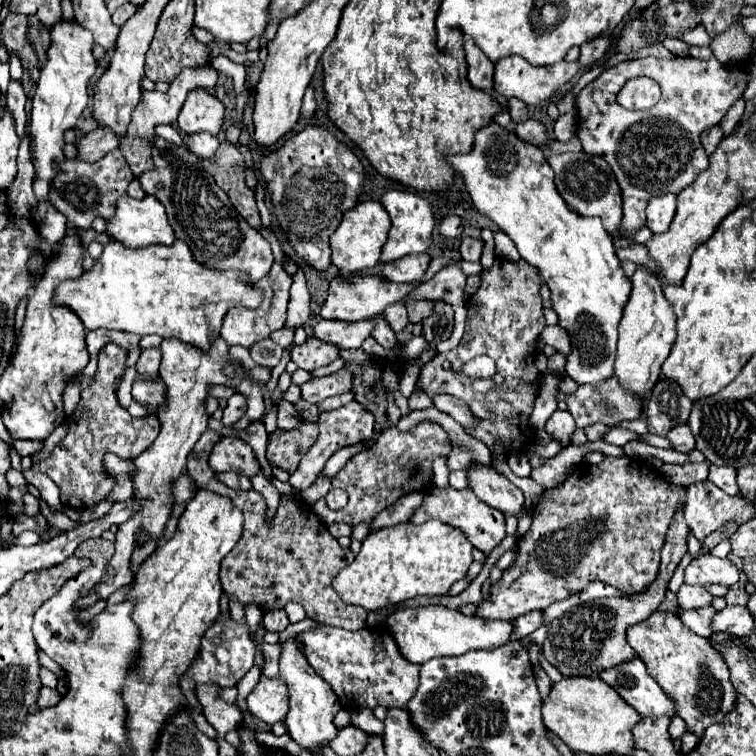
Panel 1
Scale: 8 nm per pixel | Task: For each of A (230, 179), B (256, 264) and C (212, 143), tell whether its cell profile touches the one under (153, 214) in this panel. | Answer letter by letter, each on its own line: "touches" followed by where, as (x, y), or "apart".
A: apart
B: touches (165, 213)
C: apart

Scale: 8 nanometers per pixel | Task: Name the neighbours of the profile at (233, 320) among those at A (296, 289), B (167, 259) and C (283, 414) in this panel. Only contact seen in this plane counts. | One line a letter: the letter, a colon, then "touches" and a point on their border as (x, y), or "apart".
A: touches (288, 301)
B: touches (242, 305)
C: apart

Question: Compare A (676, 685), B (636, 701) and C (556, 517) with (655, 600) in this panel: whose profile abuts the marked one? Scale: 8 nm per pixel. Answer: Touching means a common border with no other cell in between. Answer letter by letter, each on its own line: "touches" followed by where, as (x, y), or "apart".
A: touches (629, 626)
B: touches (616, 664)
C: touches (659, 559)

